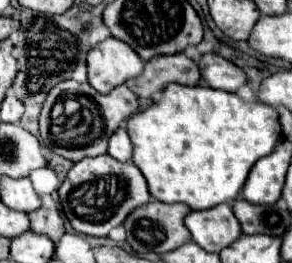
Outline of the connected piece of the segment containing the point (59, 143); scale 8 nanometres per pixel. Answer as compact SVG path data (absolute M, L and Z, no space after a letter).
M63 80L51 88L39 116L39 132L55 154L79 162L87 156L99 156L107 152L107 140L129 116L137 112L137 96L123 84L109 94L99 94L91 84L79 84L75 80Z

